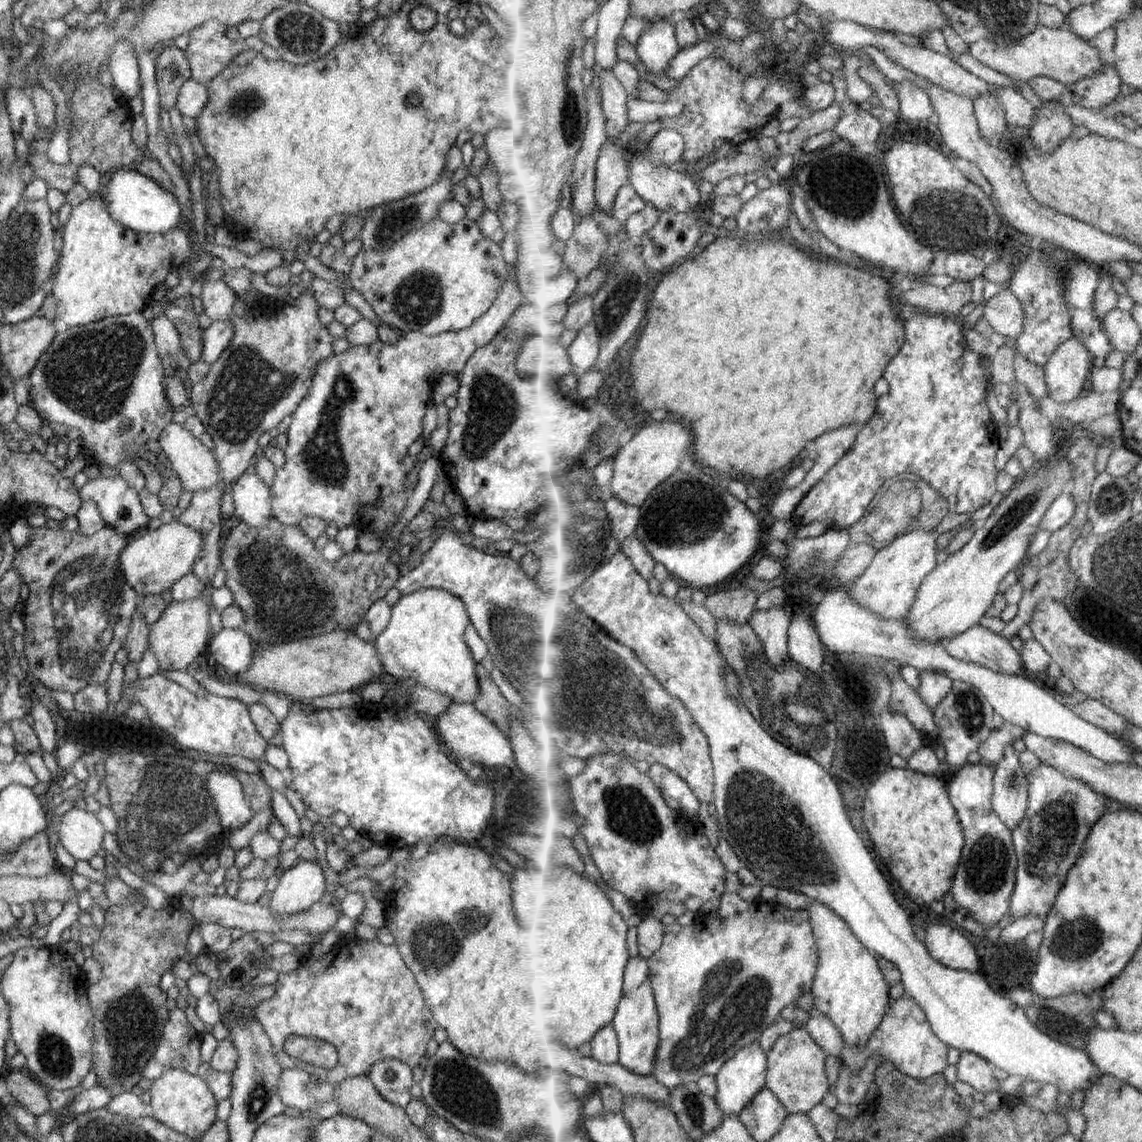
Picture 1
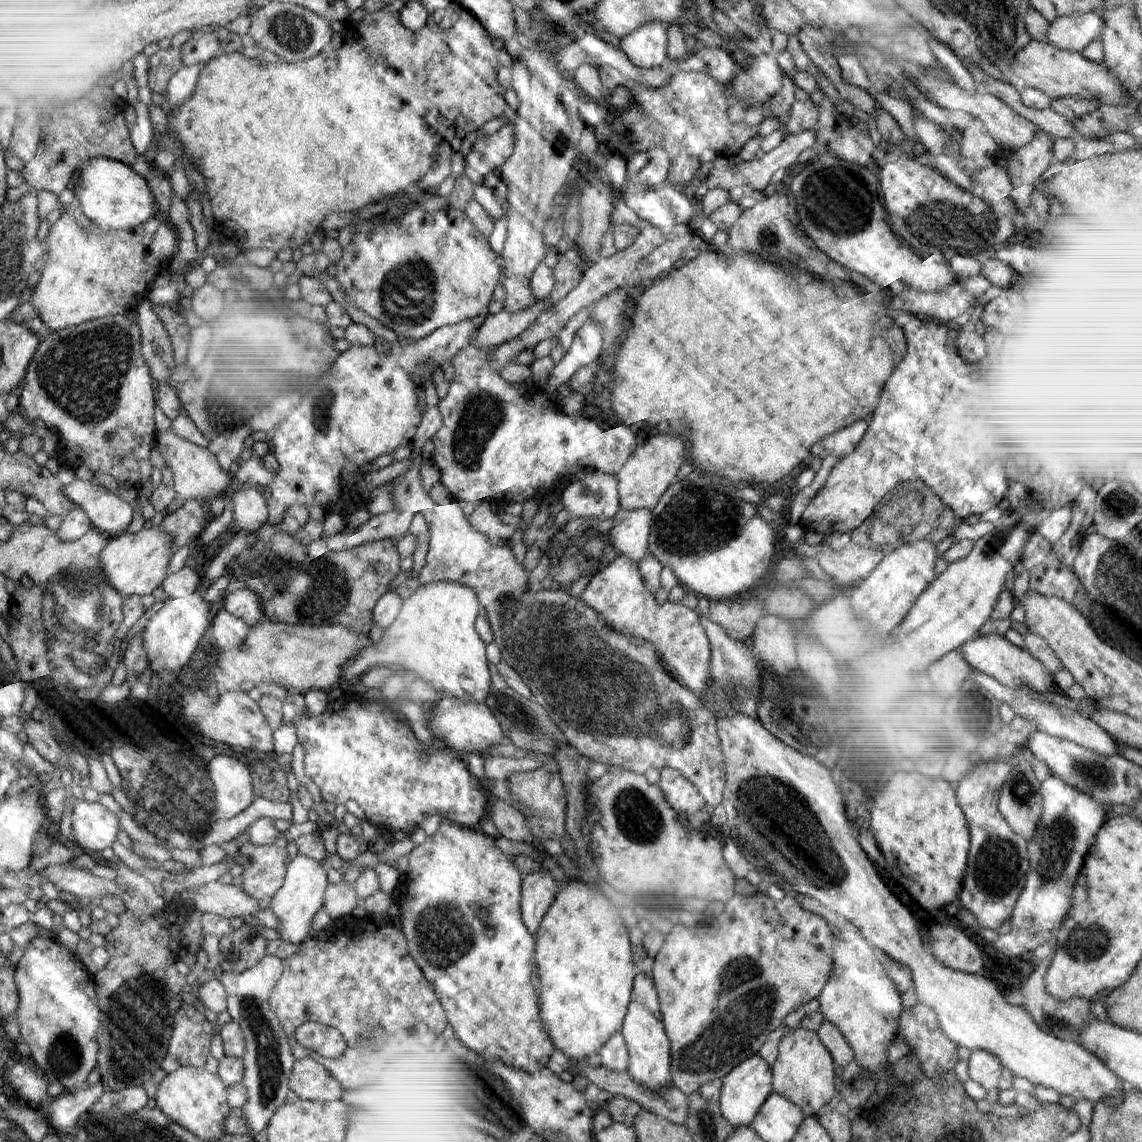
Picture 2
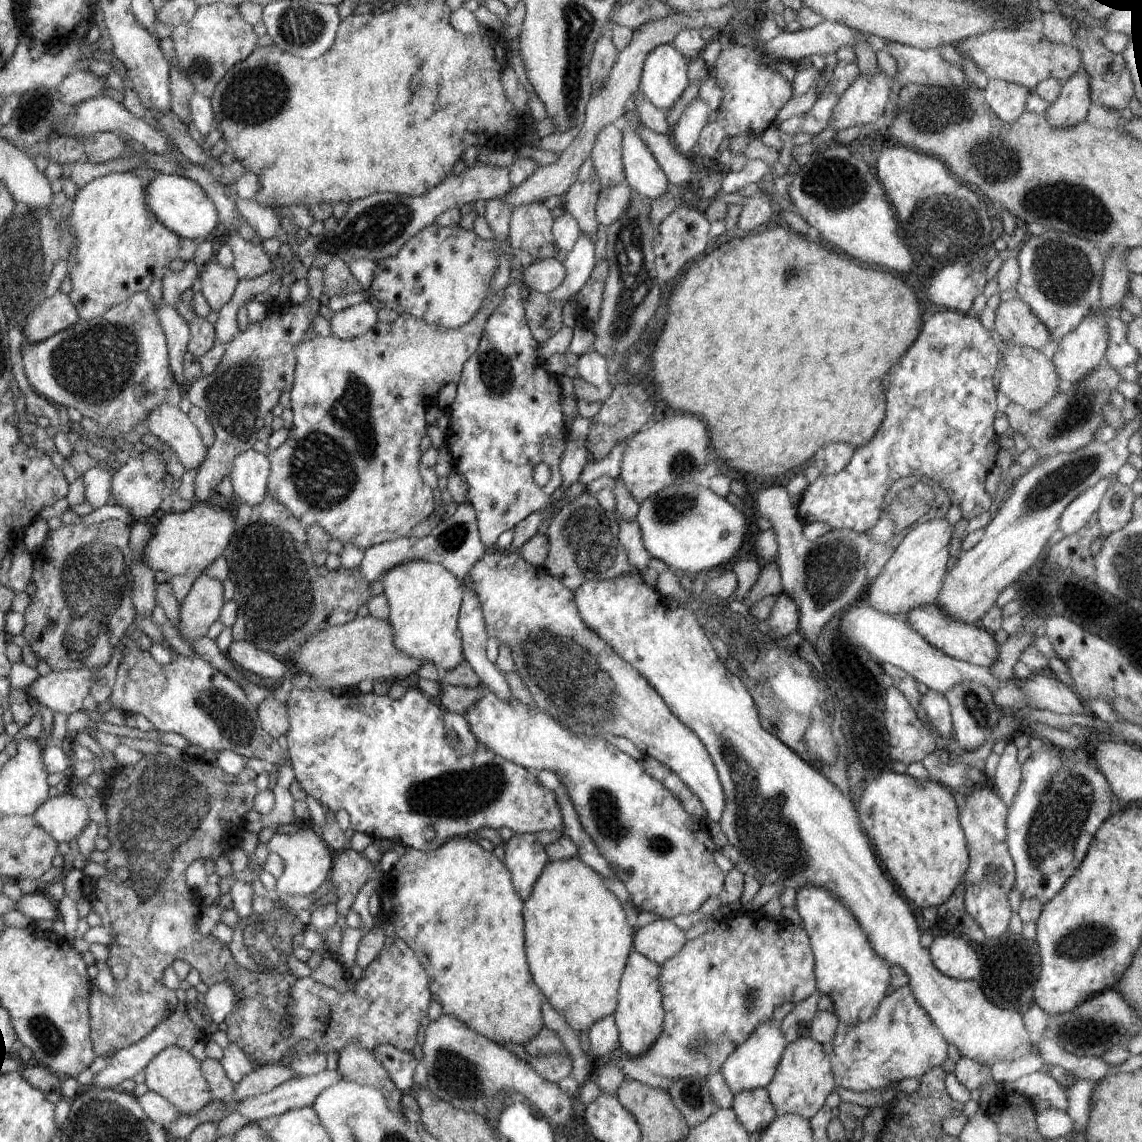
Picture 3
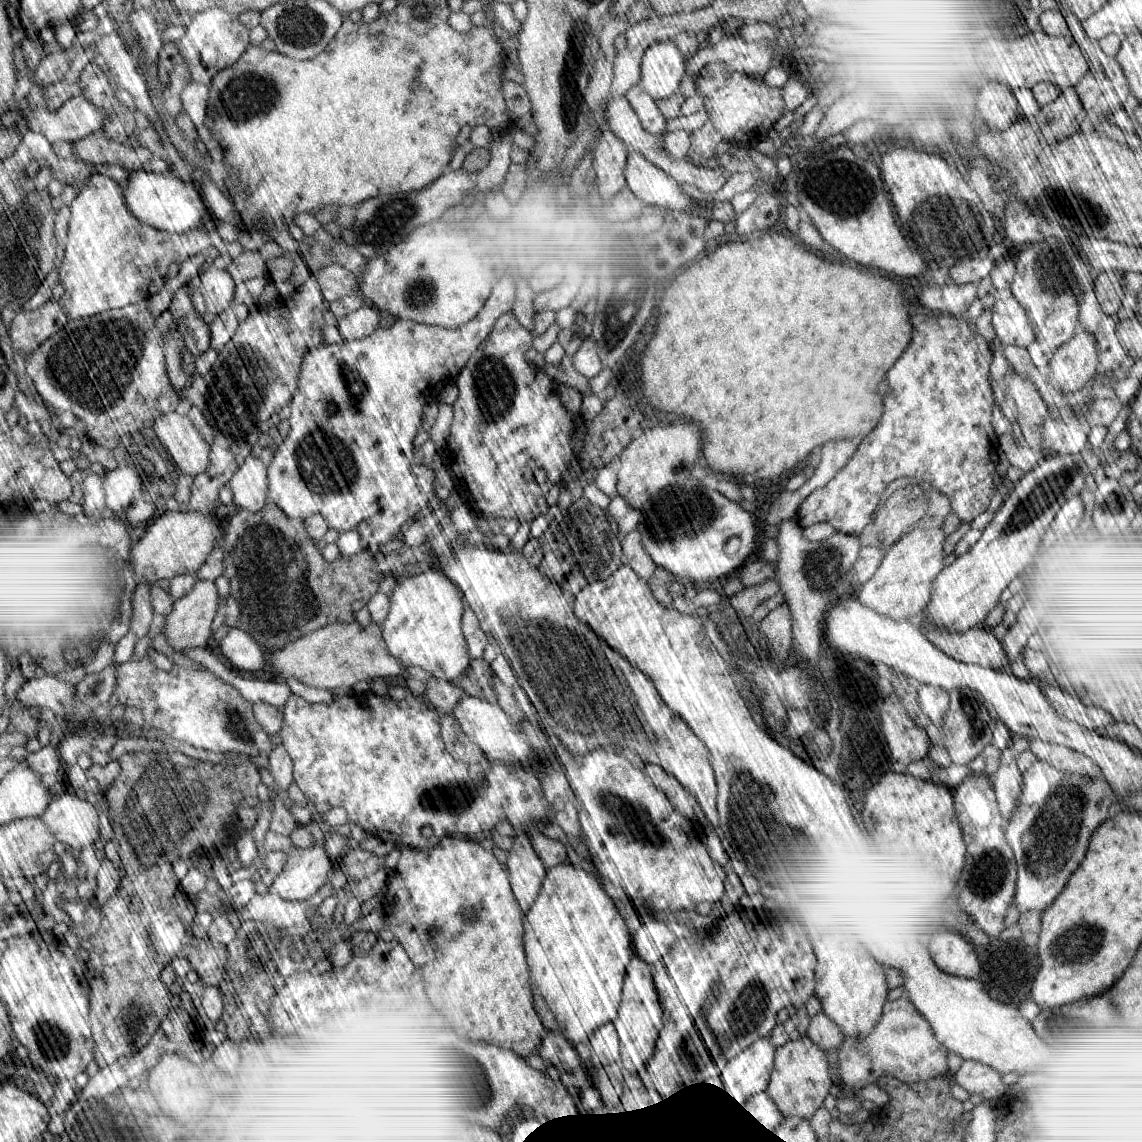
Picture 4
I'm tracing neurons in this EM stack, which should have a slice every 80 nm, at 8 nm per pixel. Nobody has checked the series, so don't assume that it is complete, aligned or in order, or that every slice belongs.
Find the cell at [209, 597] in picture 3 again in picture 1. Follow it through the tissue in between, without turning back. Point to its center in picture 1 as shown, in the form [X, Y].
[177, 638]

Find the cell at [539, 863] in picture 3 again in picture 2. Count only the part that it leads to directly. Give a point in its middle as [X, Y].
[538, 891]

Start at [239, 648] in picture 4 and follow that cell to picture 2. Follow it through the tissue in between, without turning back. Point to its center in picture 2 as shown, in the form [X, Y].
[229, 632]

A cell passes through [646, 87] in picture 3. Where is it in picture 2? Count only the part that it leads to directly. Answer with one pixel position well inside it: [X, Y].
[647, 46]

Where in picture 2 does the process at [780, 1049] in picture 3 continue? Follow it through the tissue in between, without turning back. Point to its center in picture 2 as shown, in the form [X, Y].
[744, 1091]

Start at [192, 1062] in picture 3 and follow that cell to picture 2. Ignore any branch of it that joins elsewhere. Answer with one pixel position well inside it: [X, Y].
[196, 1100]

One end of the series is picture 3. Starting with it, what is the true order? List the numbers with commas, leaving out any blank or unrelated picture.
3, 4, 1, 2

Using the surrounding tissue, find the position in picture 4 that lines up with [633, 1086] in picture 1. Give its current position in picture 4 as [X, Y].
[633, 1092]

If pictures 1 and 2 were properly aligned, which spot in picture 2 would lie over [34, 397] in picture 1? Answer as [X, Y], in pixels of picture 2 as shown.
[25, 395]

